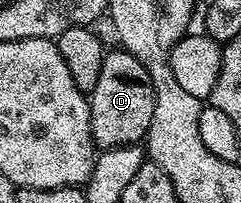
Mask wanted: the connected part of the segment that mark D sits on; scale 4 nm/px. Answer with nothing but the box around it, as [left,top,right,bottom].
[89,49,155,151]

